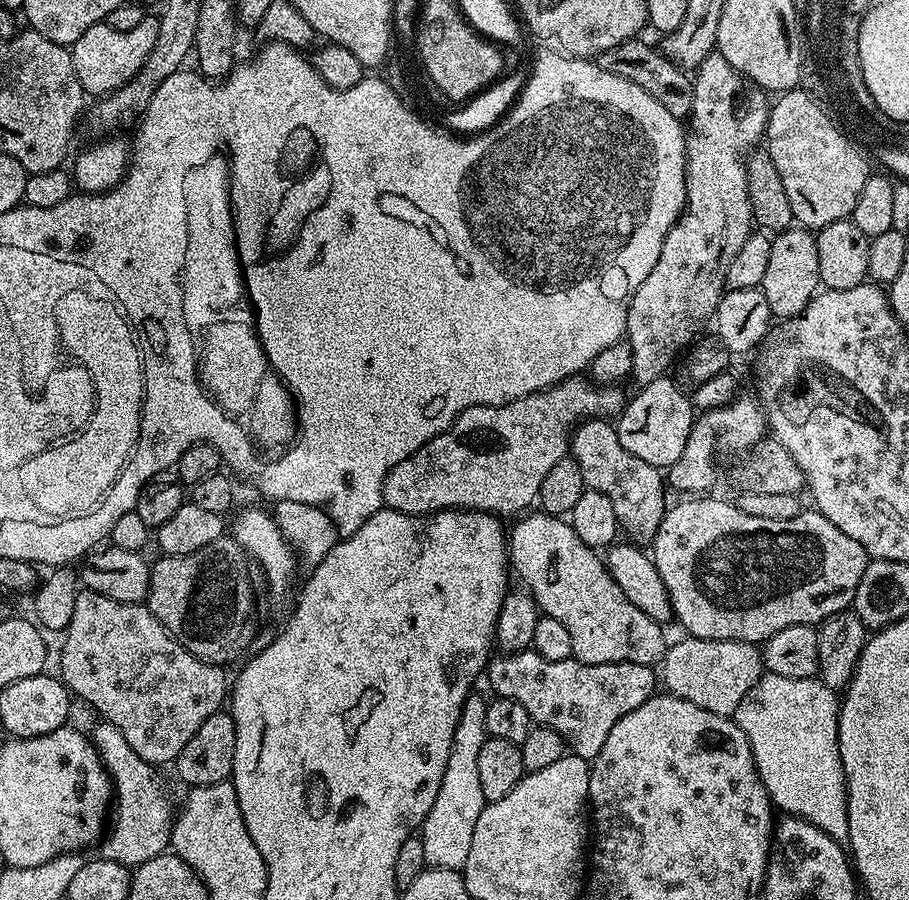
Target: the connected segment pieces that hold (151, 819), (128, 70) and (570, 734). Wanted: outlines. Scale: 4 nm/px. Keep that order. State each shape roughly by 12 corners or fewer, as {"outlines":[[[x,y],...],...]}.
{"outlines":[[[107,722],[90,739],[114,785],[99,855],[125,866],[169,851],[174,807]],[[152,14],[134,30],[107,22],[70,45],[84,93],[130,82],[158,42]],[[493,655],[496,696],[589,762],[658,688],[651,664]]]}

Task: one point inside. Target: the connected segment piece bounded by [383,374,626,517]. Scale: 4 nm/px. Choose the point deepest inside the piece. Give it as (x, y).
(492, 459)

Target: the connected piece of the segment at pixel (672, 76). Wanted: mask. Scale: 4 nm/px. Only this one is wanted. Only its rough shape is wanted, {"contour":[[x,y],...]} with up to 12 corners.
{"contour":[[644,38],[594,62],[642,86],[676,120],[691,117],[693,77]]}

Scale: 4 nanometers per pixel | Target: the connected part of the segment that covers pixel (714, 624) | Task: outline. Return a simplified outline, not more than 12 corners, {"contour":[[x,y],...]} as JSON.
{"contour":[[712,494],[650,544],[688,636],[763,645],[851,605],[869,554],[820,512]]}

